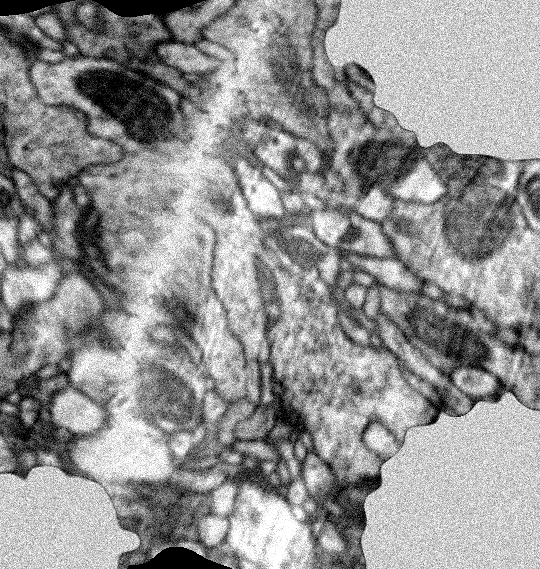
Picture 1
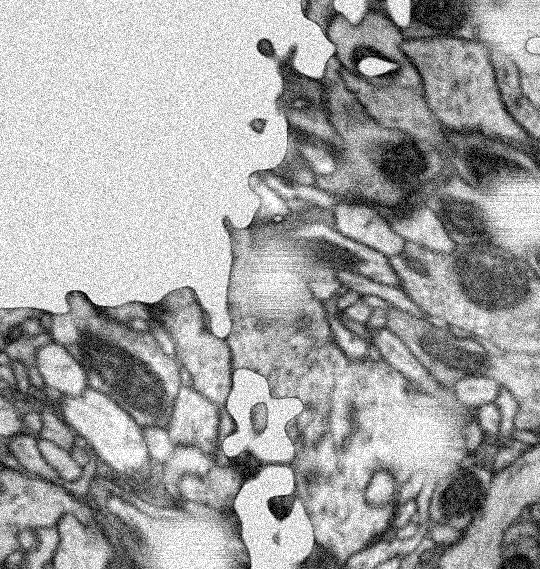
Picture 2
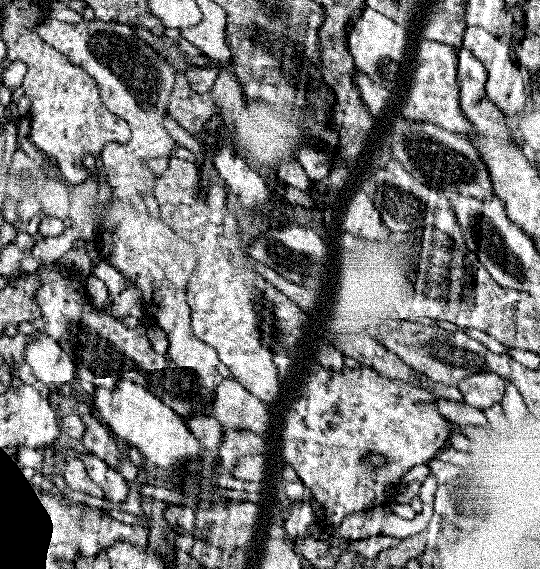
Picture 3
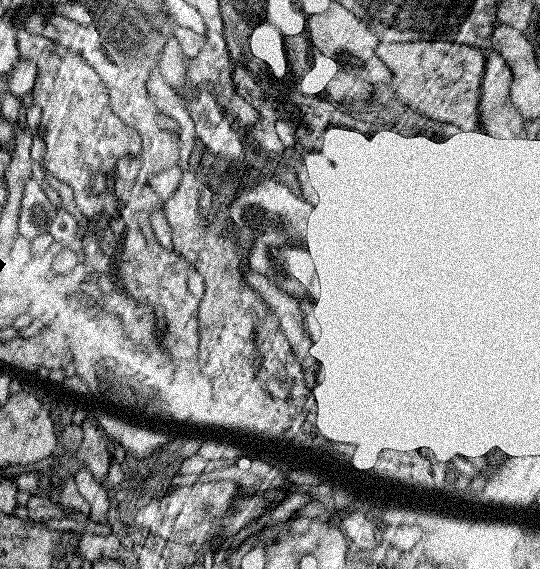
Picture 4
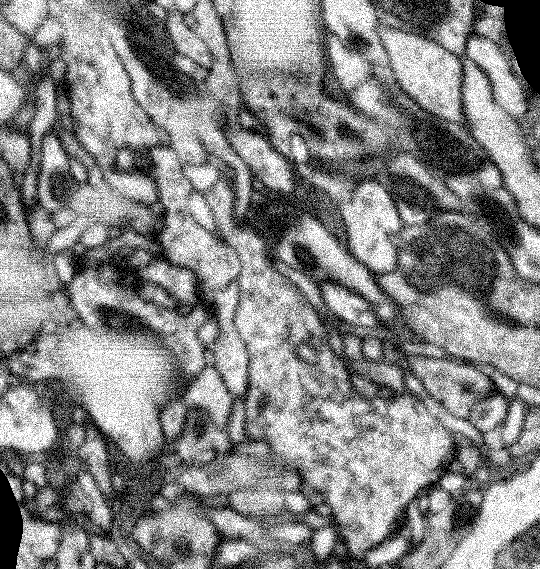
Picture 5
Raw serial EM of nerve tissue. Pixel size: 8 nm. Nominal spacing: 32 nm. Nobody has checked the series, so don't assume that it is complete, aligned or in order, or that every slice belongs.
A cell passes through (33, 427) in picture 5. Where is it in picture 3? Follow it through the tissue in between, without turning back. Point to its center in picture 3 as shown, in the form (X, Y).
(24, 417)

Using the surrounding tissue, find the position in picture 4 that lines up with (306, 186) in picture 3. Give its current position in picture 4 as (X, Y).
(282, 151)

